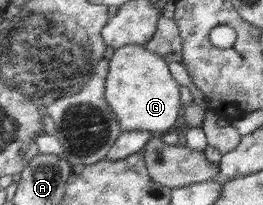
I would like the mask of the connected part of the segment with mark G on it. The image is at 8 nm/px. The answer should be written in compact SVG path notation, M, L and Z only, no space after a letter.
M129 44L123 48L114 49L113 56L109 59L111 67L109 74L109 105L120 121L121 131L165 131L177 121L181 113L181 101L179 101L179 83L169 75L167 63L163 61L161 54L153 53L145 46Z

